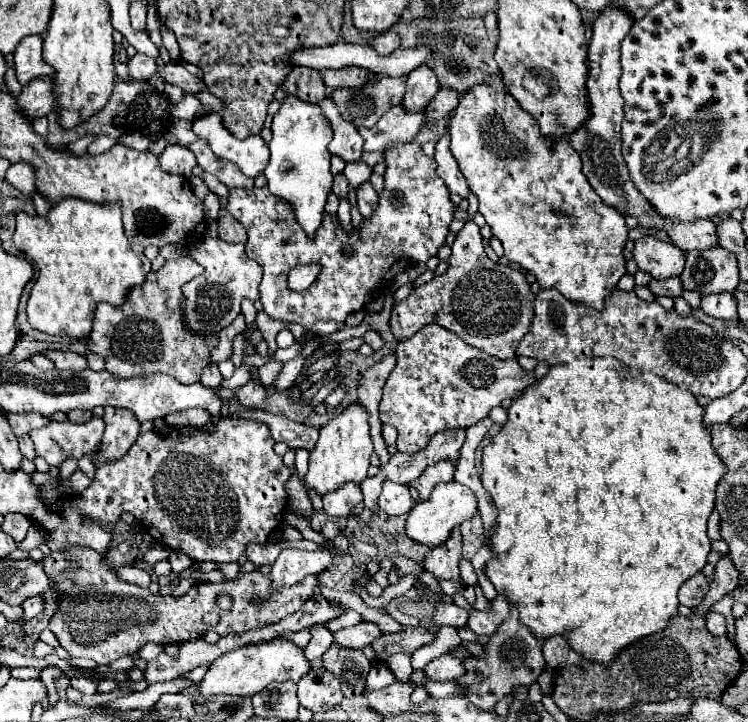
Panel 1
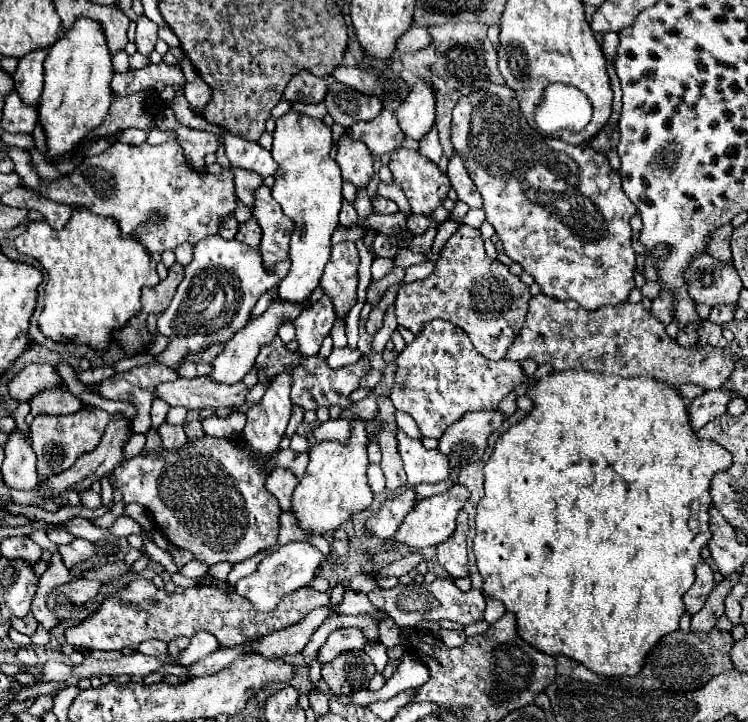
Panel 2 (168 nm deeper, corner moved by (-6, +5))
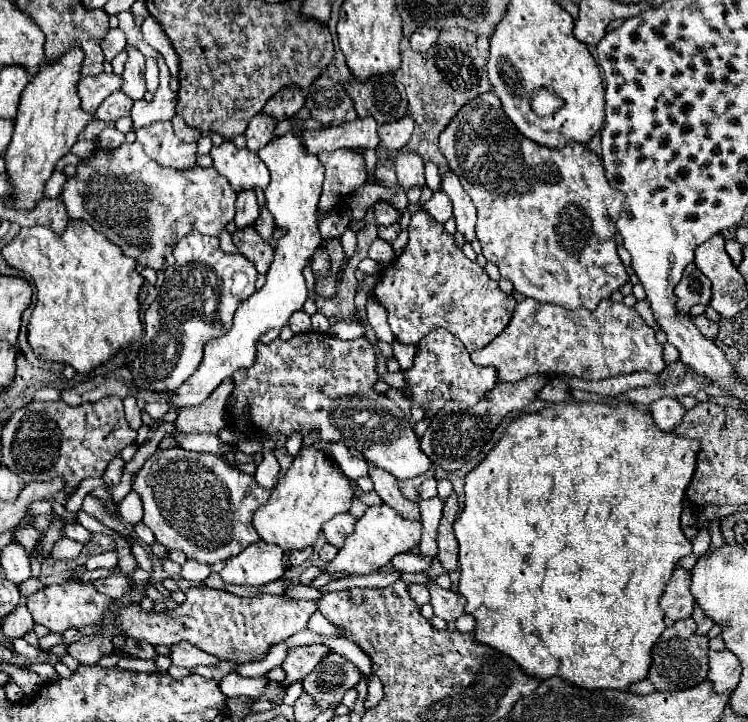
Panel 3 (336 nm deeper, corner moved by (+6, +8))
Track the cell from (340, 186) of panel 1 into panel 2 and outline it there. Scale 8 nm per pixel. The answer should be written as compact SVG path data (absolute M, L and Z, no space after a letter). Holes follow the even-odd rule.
M344 199L342 201L342 211L340 211L340 225L352 227L352 225L356 225L356 221L358 221L358 213L354 209L354 203Z

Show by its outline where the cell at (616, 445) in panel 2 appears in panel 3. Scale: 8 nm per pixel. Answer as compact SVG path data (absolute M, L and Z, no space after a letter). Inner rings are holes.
M620 400L618 408L588 402L560 402L536 414L524 414L516 418L508 426L502 440L488 452L488 456L474 470L470 470L470 474L466 474L464 510L454 522L454 532L460 544L458 590L466 598L464 612L476 618L476 644L484 644L502 652L504 656L512 658L524 674L538 680L560 676L572 686L586 690L628 690L632 684L646 680L652 662L652 646L666 628L664 612L658 606L660 592L668 584L676 562L690 554L690 542L680 528L680 514L692 470L696 468L694 458L696 440L656 430L656 426L652 426L652 418L648 418L648 412L624 400Z

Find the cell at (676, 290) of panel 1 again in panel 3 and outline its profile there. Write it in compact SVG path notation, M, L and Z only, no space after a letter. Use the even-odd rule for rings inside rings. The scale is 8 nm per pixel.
M640 300L640 302L636 302L636 312L648 322L648 326L656 326L656 320L654 320L654 314L652 314L652 308L650 308L650 302L648 300Z

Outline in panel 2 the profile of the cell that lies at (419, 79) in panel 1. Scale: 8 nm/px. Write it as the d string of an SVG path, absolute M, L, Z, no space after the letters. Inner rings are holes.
M428 81L410 87L406 101L396 109L398 125L406 137L422 139L436 119L436 93Z

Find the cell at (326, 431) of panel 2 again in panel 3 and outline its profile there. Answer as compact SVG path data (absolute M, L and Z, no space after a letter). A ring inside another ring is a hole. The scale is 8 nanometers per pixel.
M338 442L336 446L324 444L324 450L330 452L330 456L336 460L336 464L340 466L340 470L342 470L348 478L356 480L356 478L360 478L360 476L368 476L368 464L366 464L362 458L354 458L354 456L348 452L346 446L340 446L340 442Z

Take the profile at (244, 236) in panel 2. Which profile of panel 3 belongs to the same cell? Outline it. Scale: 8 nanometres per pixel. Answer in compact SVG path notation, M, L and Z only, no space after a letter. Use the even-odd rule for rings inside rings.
M246 226L244 230L236 230L232 234L232 240L234 240L238 252L242 256L246 256L260 274L268 272L268 268L272 264L274 248L252 226Z

